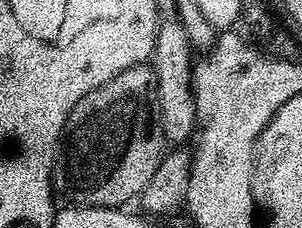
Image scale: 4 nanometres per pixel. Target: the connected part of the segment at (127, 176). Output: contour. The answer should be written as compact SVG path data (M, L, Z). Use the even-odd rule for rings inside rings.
M149 64L133 65L131 69L120 71L119 74L111 80L101 85L76 103L76 107L68 115L66 128L62 130L62 139L60 142L60 152L56 157L56 181L62 184L64 192L70 196L71 202L80 205L91 205L97 209L117 209L119 207L129 206L129 201L141 198L144 187L152 183L152 175L156 175L156 167L160 167L164 154L167 152L168 142L162 134L162 121L158 115L158 84L153 68Z

